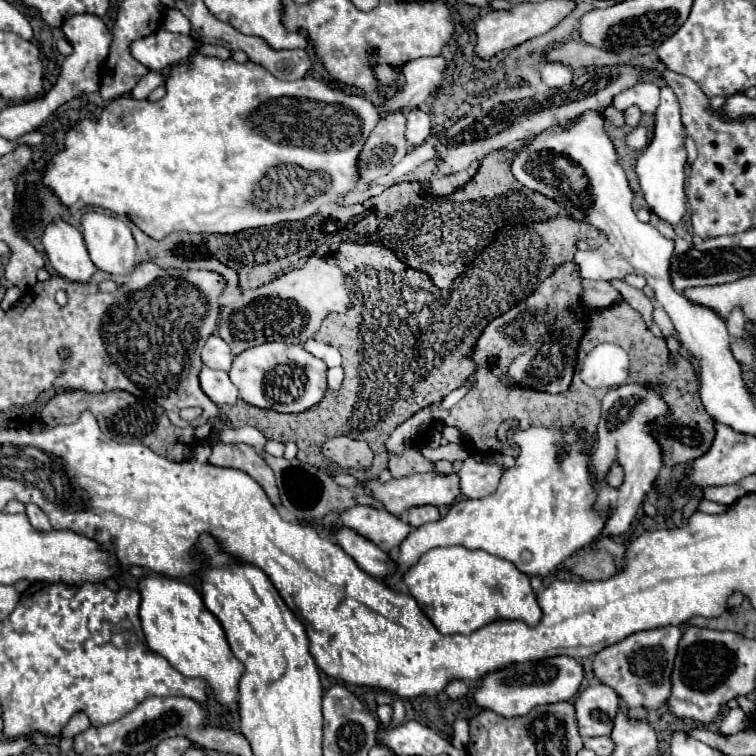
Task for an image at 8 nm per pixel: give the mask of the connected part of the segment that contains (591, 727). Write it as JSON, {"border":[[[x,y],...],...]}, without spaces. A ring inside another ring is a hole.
{"border":[[[600,682],[588,686],[574,706],[580,736],[610,736],[620,706],[618,694],[610,686]]]}

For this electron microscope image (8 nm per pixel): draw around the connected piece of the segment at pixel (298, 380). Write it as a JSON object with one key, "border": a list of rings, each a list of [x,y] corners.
{"border":[[[266,342],[238,354],[230,368],[230,380],[240,390],[244,402],[270,408],[284,414],[304,412],[316,406],[326,392],[326,364],[308,354],[300,344],[286,342]]]}

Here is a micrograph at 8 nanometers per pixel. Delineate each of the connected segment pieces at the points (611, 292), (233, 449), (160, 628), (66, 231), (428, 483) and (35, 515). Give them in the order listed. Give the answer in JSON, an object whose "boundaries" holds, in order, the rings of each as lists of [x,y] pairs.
{"boundaries":[[[[584,280],[584,294],[582,302],[590,308],[604,308],[620,300],[620,292],[610,286],[610,282],[594,282]]],[[[216,440],[212,444],[212,454],[210,454],[210,464],[214,466],[226,466],[226,468],[238,468],[252,476],[268,494],[270,502],[274,506],[280,504],[274,474],[270,466],[262,460],[262,456],[254,450],[254,446],[248,444],[222,444],[222,440]]],[[[164,576],[144,578],[140,582],[140,596],[140,620],[148,648],[168,658],[168,662],[184,676],[204,678],[210,684],[216,702],[224,708],[224,714],[236,712],[238,682],[244,674],[244,664],[232,654],[220,622],[206,610],[202,596],[190,584]]],[[[58,220],[46,226],[42,244],[52,268],[66,280],[88,284],[98,270],[88,258],[88,250],[84,246],[80,230],[70,226],[68,222]]],[[[440,472],[414,474],[414,476],[406,476],[406,478],[398,478],[398,480],[392,478],[386,484],[380,484],[378,480],[370,480],[370,482],[366,482],[366,486],[370,488],[370,494],[374,498],[378,498],[386,506],[386,510],[396,516],[400,516],[404,510],[408,510],[412,506],[422,506],[422,504],[450,506],[462,496],[460,494],[460,478],[456,472],[452,472],[452,474],[440,474]]],[[[26,504],[26,516],[30,518],[30,524],[32,524],[34,528],[44,530],[44,532],[46,532],[46,530],[52,530],[46,514],[44,514],[36,504]]]]}

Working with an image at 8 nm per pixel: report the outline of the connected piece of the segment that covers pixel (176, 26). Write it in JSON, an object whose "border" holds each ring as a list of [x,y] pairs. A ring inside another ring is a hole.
{"border":[[[166,10],[162,28],[174,34],[190,34],[190,22],[180,10]]]}

